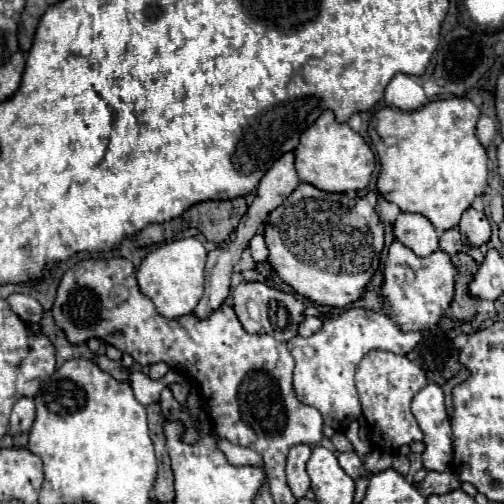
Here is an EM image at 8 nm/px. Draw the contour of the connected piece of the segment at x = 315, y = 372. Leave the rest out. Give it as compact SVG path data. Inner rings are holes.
M348 309L336 319L334 317L326 319L324 327L312 337L296 335L288 341L288 351L296 361L294 369L296 395L302 403L316 407L322 413L324 423L328 427L344 431L350 419L358 419L362 415L358 391L354 387L354 371L360 359L372 349L406 355L418 345L420 339L422 335L414 331L402 333L400 327L396 327L386 313L372 313L368 309Z

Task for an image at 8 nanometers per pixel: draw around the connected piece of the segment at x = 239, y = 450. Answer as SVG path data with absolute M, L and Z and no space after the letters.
M216 435L216 439L218 439L218 447L224 451L224 455L228 457L230 463L234 463L234 465L262 465L262 457L256 451L252 451L248 447L232 445L230 441L220 439L218 435Z

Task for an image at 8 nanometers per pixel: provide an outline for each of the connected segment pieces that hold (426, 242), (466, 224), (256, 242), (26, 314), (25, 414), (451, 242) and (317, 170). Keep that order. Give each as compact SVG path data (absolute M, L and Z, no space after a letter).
M400 213L394 221L394 237L420 257L426 257L438 249L438 233L422 215Z
M474 207L464 211L458 227L460 227L462 239L472 247L480 247L490 239L490 223L486 215L482 211L476 211Z
M260 233L252 237L252 241L250 241L250 253L252 253L254 261L266 261L268 259L268 249L266 249L264 237Z
M12 293L6 297L6 301L12 307L12 311L16 311L16 315L20 315L20 319L24 319L26 323L40 323L42 307L34 297L22 295L22 293Z
M20 397L12 409L12 415L10 415L10 433L18 435L18 433L30 429L34 423L34 415L36 415L34 399L32 397Z
M458 227L448 229L440 235L440 249L450 253L450 255L456 255L462 249L462 239L460 239L460 233L458 233Z
M324 111L304 135L300 135L300 143L294 151L296 155L296 173L300 181L310 183L328 193L346 193L360 191L370 183L374 171L374 153L366 145L366 141L348 127L348 123L338 123L332 111Z

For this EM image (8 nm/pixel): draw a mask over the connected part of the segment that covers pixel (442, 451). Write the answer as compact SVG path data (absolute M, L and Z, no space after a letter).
M430 383L422 391L418 391L412 399L412 415L416 417L422 433L424 433L424 453L422 465L428 471L448 471L452 467L452 435L450 435L450 421L444 407L444 393L438 385Z

